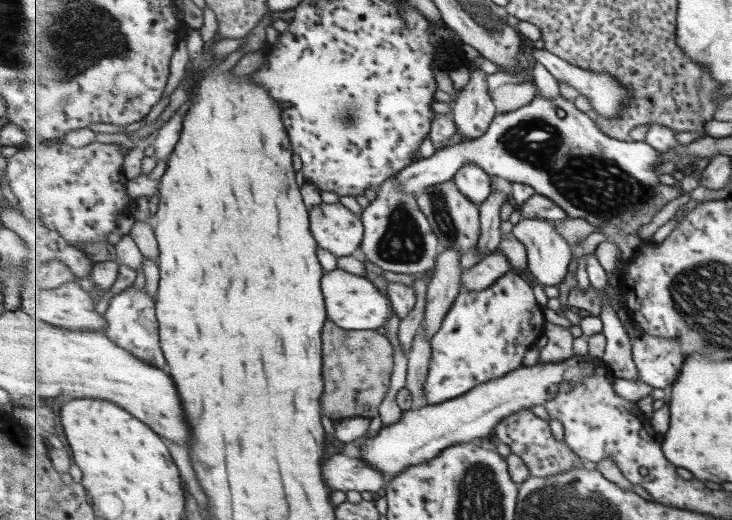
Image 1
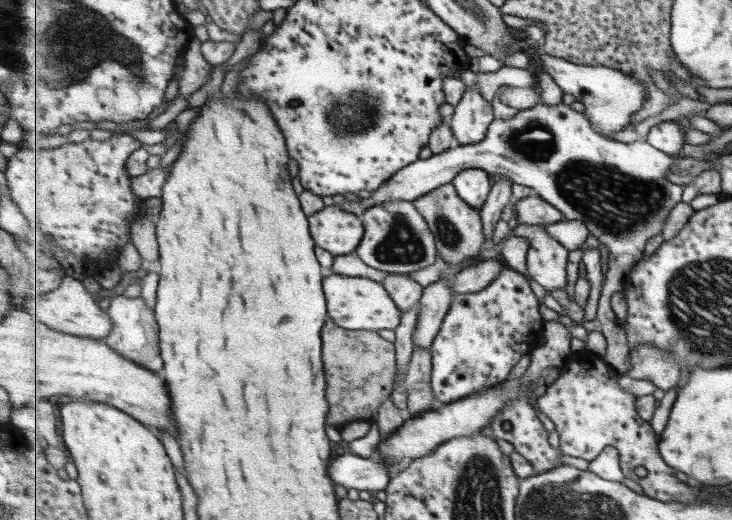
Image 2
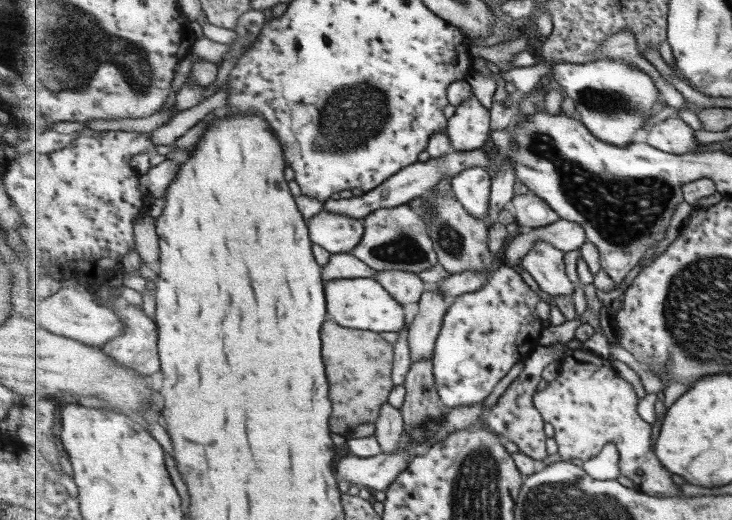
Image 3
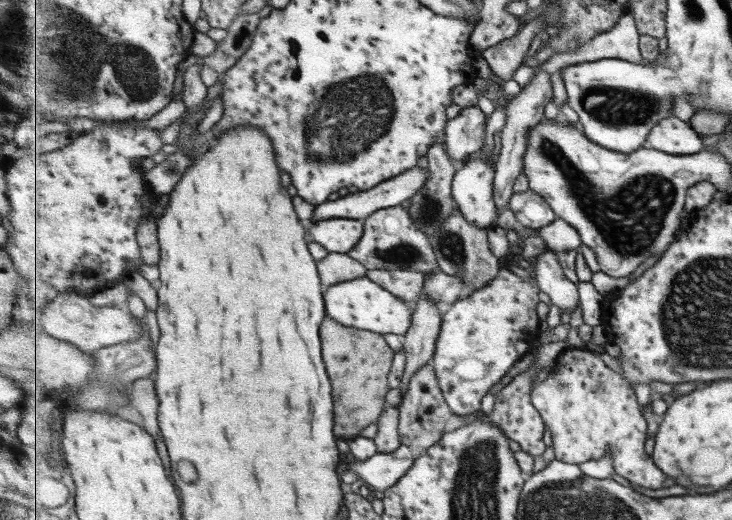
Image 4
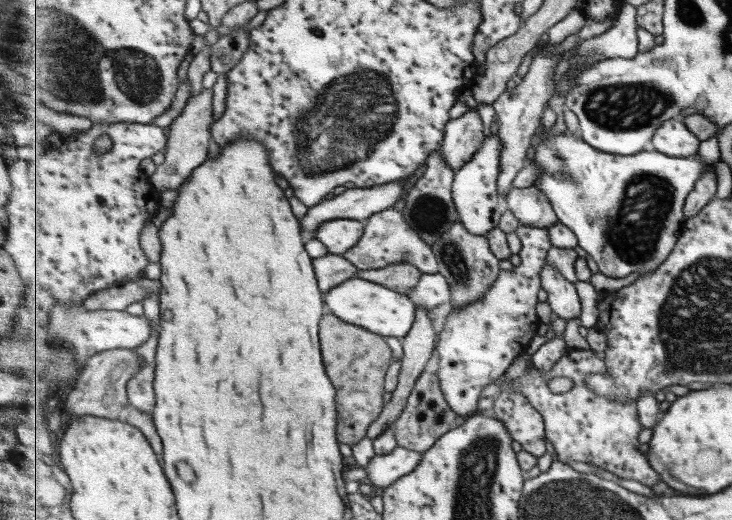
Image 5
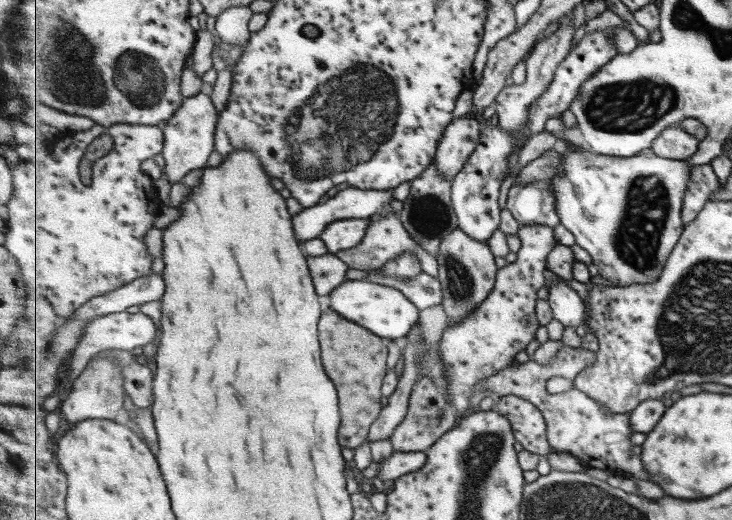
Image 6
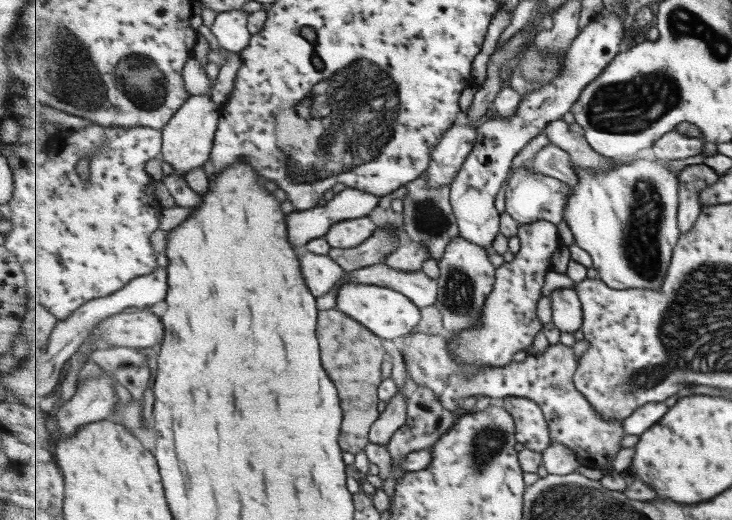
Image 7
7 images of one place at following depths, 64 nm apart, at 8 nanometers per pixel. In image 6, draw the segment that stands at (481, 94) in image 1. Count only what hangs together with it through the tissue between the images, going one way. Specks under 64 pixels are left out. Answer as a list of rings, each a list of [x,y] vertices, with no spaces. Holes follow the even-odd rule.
[[[475,118],[459,119],[449,124],[434,158],[441,176],[452,181],[463,170],[481,141],[481,133],[481,126]]]

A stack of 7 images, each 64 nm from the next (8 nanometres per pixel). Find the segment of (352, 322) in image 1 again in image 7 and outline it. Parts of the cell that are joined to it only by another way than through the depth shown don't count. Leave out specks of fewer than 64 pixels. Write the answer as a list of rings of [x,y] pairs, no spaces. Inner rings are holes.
[[[353,282],[353,284],[341,285],[336,294],[335,308],[343,311],[350,318],[358,320],[361,325],[367,327],[376,336],[389,341],[414,333],[422,319],[422,308],[401,291],[393,290],[392,287],[364,283]]]

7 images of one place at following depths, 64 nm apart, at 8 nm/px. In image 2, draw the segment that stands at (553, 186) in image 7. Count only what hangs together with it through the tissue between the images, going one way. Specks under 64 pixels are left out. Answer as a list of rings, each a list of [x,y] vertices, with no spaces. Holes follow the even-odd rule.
[[[537,194],[519,199],[514,203],[517,220],[523,224],[550,225],[561,222],[565,218],[565,214],[561,210],[557,210],[556,206],[549,204],[547,200]]]

